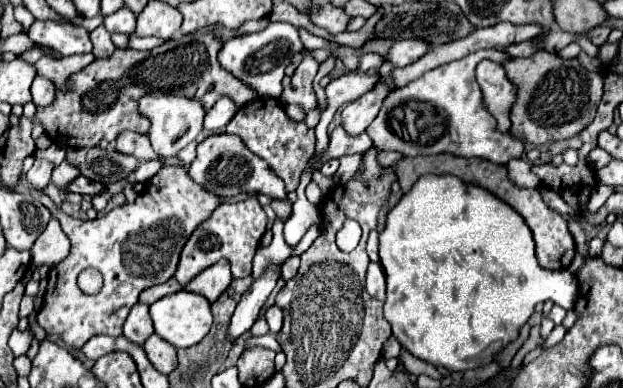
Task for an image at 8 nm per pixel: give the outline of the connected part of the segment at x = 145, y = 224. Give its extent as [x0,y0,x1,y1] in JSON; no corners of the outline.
[20,165,220,349]

